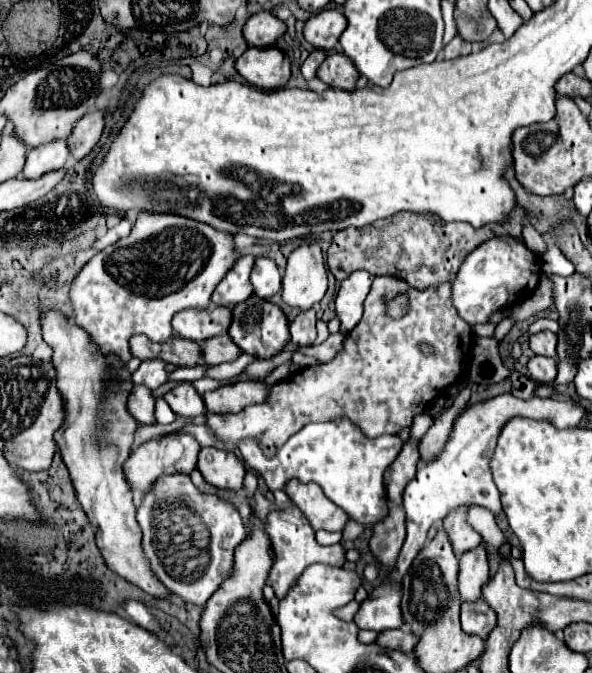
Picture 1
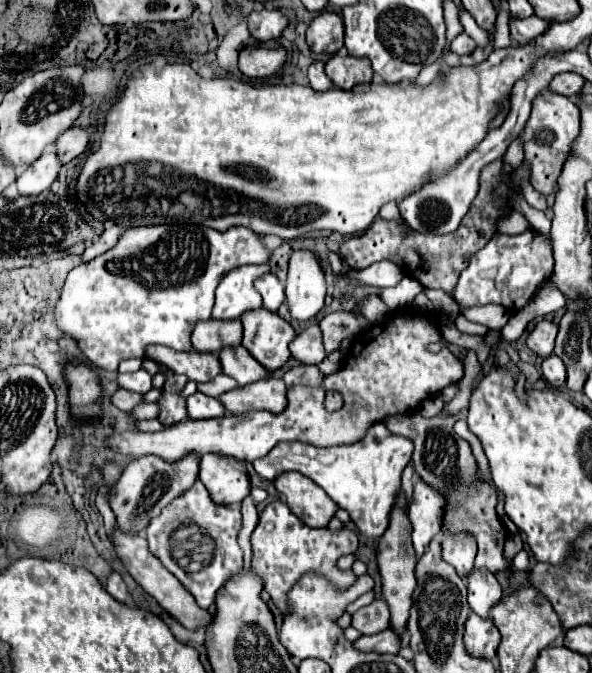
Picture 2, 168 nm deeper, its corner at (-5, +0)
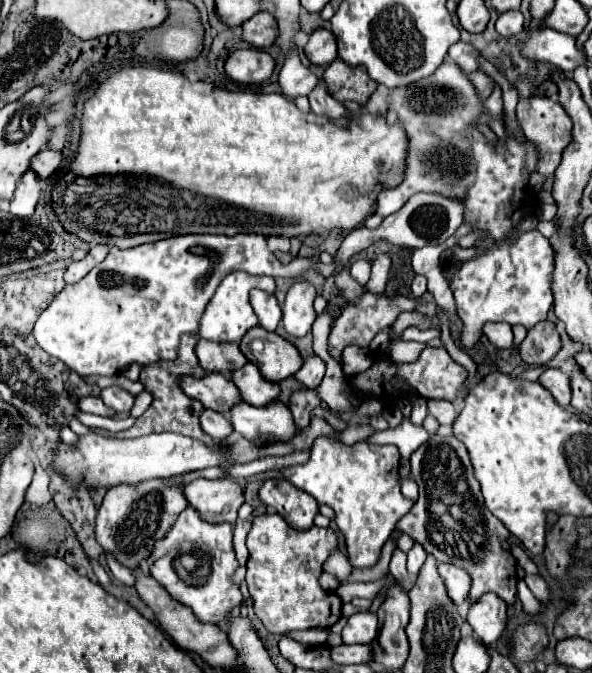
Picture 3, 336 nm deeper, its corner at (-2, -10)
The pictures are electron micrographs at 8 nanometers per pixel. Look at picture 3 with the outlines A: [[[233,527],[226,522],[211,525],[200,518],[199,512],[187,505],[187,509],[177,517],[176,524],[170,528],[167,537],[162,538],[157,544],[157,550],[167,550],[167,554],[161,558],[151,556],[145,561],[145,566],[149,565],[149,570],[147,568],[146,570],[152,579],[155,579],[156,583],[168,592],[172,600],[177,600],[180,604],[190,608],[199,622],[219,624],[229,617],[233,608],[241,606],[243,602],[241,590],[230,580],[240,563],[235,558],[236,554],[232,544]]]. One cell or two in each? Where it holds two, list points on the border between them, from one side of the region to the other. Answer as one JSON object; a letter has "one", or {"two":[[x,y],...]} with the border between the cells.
{"A":"one"}

